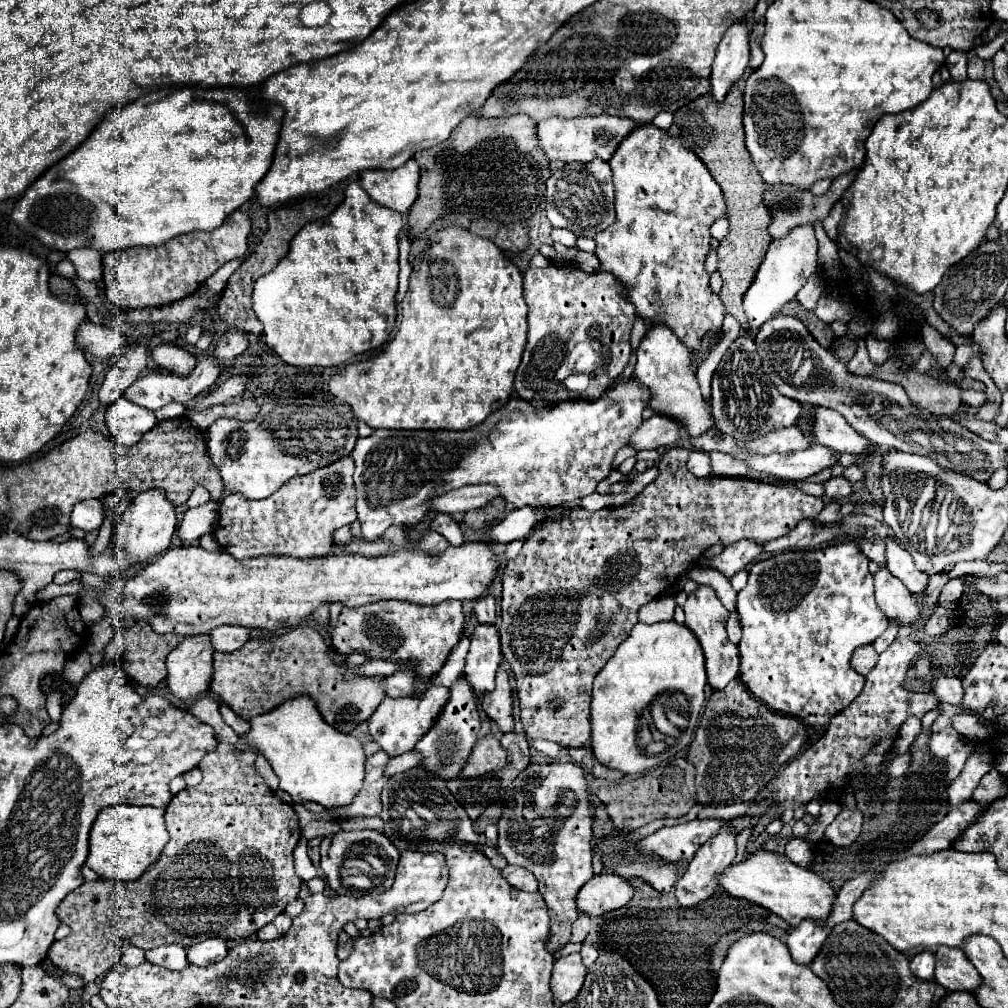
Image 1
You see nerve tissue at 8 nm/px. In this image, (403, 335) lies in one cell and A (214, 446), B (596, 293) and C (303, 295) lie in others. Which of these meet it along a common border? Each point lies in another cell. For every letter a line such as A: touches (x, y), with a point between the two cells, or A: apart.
A: touches (349, 408)
B: touches (526, 334)
C: touches (393, 331)

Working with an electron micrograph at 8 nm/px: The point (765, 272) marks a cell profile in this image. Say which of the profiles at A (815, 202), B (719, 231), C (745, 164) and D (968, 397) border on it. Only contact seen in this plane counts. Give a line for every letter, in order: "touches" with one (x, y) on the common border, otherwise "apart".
A: touches (793, 228)
B: apart
C: touches (749, 286)
D: apart

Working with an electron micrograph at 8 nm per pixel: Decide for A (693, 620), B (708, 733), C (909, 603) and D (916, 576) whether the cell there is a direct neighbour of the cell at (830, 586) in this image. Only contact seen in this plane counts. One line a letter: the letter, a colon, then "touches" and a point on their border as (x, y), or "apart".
A: touches (738, 660)
B: touches (769, 707)
C: touches (875, 601)
D: apart

